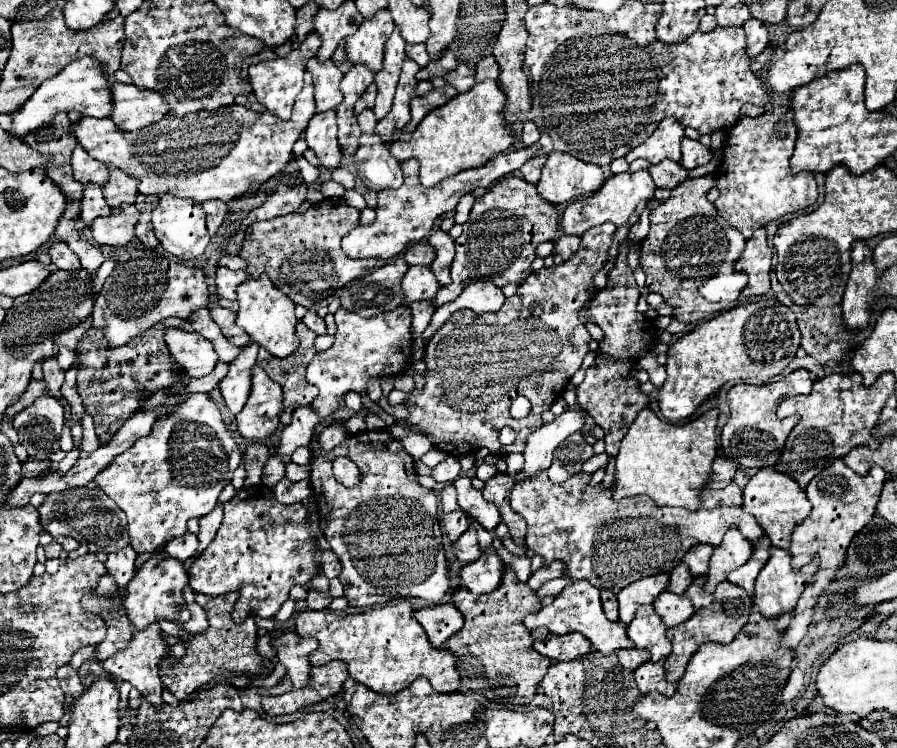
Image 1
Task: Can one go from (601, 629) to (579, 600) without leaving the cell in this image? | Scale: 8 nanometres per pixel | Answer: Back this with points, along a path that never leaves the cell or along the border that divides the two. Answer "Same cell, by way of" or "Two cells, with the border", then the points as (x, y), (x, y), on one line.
Same cell, by way of (590, 614)

